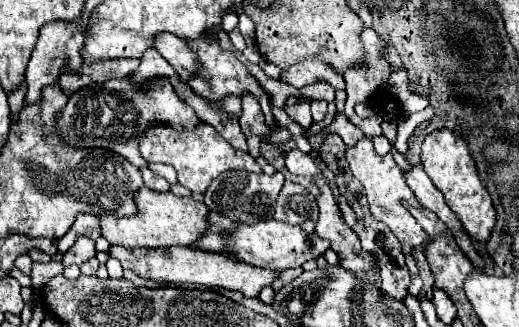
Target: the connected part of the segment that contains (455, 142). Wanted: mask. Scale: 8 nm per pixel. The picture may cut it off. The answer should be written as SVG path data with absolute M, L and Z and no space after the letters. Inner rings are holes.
M434 130L422 142L422 168L434 182L434 186L444 194L448 208L458 216L464 230L478 242L486 242L490 238L492 226L496 222L496 208L486 186L480 182L476 162L468 148L464 136L454 130Z

